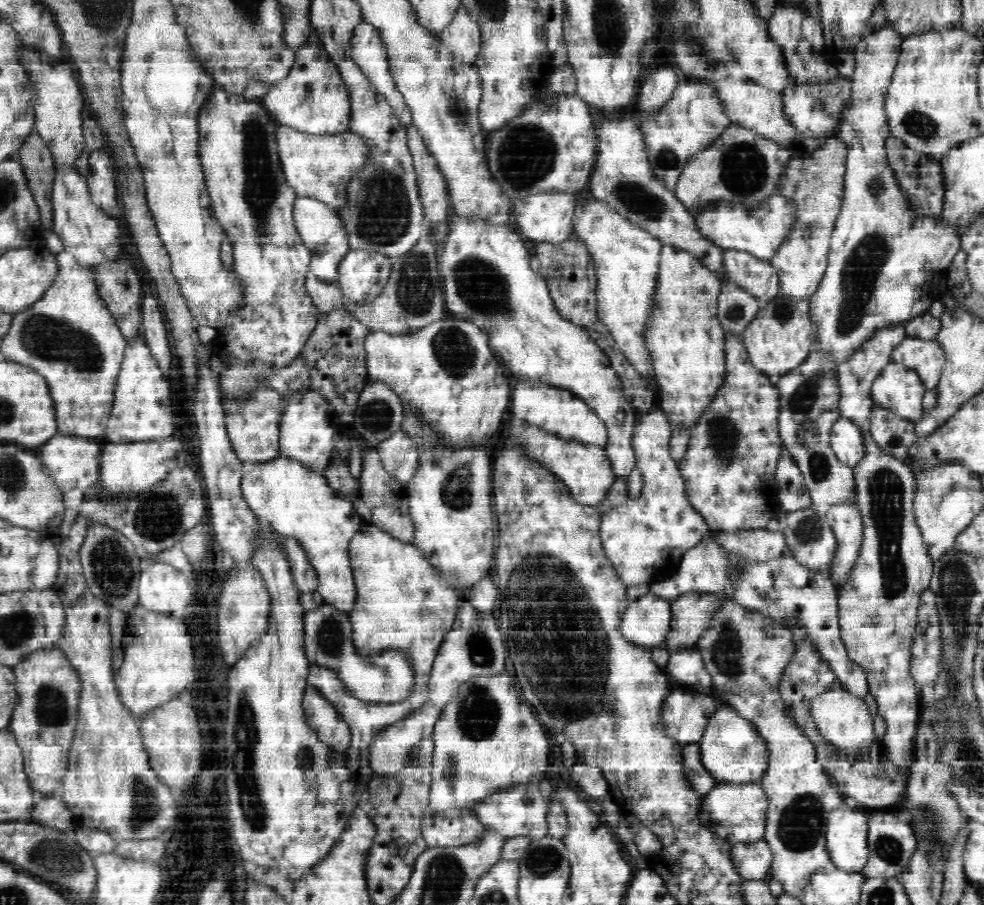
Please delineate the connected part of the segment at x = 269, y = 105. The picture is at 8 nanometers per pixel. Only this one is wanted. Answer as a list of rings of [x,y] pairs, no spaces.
[[[300,44],[295,50],[294,64],[287,75],[274,81],[259,101],[272,120],[292,126],[300,132],[320,136],[348,131],[349,92],[342,82],[337,64],[330,60],[327,50],[318,44]]]

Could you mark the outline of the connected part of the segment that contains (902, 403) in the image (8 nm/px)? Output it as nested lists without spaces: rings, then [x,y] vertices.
[[[890,360],[882,369],[871,387],[873,402],[893,410],[902,419],[918,420],[924,411],[926,389],[917,372],[896,360]]]

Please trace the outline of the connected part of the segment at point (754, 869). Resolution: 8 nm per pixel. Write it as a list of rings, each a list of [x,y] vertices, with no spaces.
[[[765,839],[750,842],[728,842],[735,872],[746,880],[767,880],[772,861],[772,848]]]

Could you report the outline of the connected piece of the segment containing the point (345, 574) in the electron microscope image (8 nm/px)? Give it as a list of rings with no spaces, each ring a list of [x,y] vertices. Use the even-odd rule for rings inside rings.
[[[286,457],[248,465],[241,485],[248,506],[259,520],[272,524],[278,533],[302,547],[318,575],[317,592],[325,602],[347,613],[354,611],[358,590],[349,544],[363,521],[352,500],[341,496],[324,474]]]

